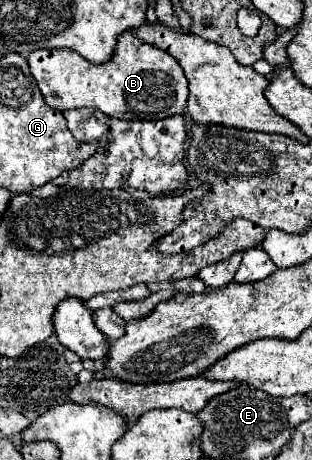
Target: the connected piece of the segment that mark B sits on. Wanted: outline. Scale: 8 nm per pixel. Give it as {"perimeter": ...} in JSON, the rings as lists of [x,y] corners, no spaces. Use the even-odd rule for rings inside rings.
{"perimeter":[[[128,32],[128,40],[120,40],[116,46],[116,54],[106,64],[92,64],[84,60],[80,54],[72,50],[38,50],[32,54],[30,72],[46,100],[48,106],[56,110],[70,110],[70,108],[96,108],[104,114],[120,120],[162,120],[174,114],[182,114],[188,98],[188,80],[180,70],[180,64],[166,54],[164,50],[138,40],[132,32]]]}

